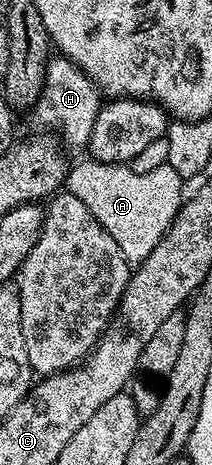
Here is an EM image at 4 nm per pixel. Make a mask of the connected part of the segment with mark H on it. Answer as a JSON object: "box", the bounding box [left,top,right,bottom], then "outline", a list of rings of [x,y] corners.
{"box":[31,57,103,149],"outline":[[[53,57],[50,58],[45,70],[45,88],[33,104],[31,114],[33,114],[33,123],[37,129],[55,129],[66,148],[85,149],[89,146],[91,131],[95,129],[95,119],[102,106],[103,96],[94,83],[71,60]]]}

